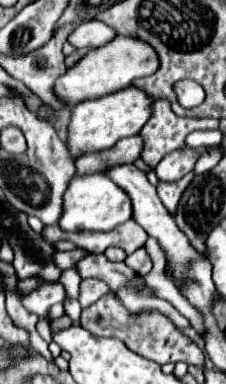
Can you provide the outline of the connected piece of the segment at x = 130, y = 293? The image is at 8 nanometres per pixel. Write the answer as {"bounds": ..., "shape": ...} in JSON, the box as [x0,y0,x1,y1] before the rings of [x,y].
{"bounds":[115,275,190,328],"shape":[[[137,275],[129,284],[120,288],[115,293],[121,299],[123,305],[130,312],[138,312],[142,309],[158,310],[166,315],[177,328],[186,328],[190,322],[181,315],[169,302],[160,298],[152,298],[139,293],[137,285],[145,284],[142,276]]]}

